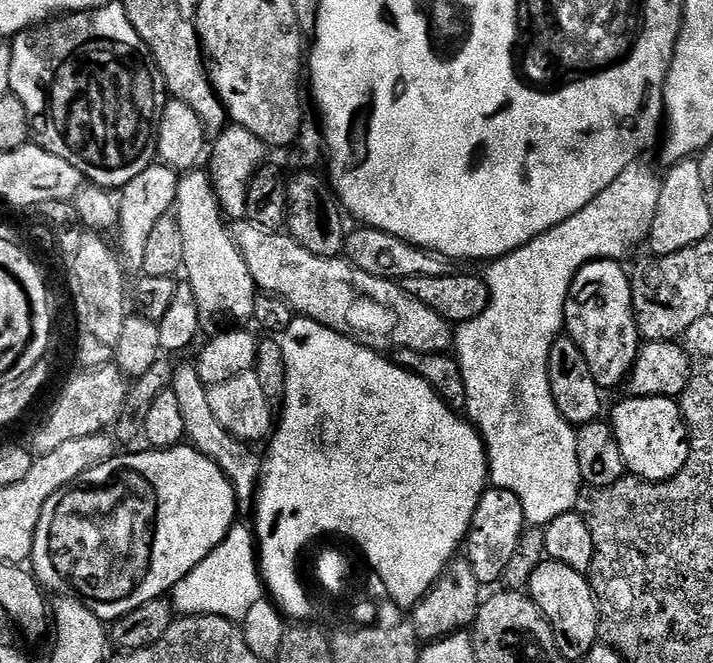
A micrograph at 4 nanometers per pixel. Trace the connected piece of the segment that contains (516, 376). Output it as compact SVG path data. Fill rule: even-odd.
M648 158L630 162L630 166L626 166L626 170L622 170L622 174L618 174L618 178L614 178L614 182L610 182L610 186L606 186L606 190L602 190L602 194L598 194L598 198L594 198L594 202L582 206L582 210L578 210L578 214L574 214L570 218L566 218L566 222L562 222L558 226L538 234L538 238L526 242L526 246L522 246L510 254L499 256L497 260L491 261L485 267L488 269L482 272L482 279L488 287L486 310L482 310L482 314L478 314L478 318L474 318L470 322L455 325L454 355L458 366L462 370L462 382L466 382L466 416L471 423L475 424L476 431L479 432L480 437L484 440L485 448L488 449L488 479L491 487L510 490L510 494L514 494L518 498L518 502L522 502L524 518L529 525L540 524L540 526L547 526L554 522L559 515L573 511L582 491L582 481L578 470L576 428L569 424L566 418L562 418L562 414L554 402L554 394L550 390L550 378L548 377L550 350L554 346L554 342L559 340L565 331L564 311L566 310L568 291L582 266L586 266L595 260L623 261L625 259L624 255L631 250L632 244L643 245L647 241L648 231L654 222L654 210L658 210L658 194L662 194L662 176L659 171L656 173L655 166L648 161Z

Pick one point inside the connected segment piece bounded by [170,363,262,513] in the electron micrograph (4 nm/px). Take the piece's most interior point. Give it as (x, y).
(241, 464)

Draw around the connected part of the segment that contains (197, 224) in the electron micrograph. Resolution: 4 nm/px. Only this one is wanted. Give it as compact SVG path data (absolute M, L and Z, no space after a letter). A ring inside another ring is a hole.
M193 170L180 176L174 217L182 232L182 272L188 275L185 276L186 283L190 290L194 290L200 323L205 329L220 330L225 326L240 326L252 320L258 289L250 278L250 270L246 270L246 262L238 246L232 241L226 217L220 211L216 191L212 189L211 175L207 171L200 171Z

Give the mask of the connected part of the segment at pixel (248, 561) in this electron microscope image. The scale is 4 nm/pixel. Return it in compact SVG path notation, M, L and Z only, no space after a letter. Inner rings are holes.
M233 527L228 537L211 552L170 593L170 603L180 616L221 616L233 622L243 621L246 610L265 595L258 567L258 541L253 529Z

